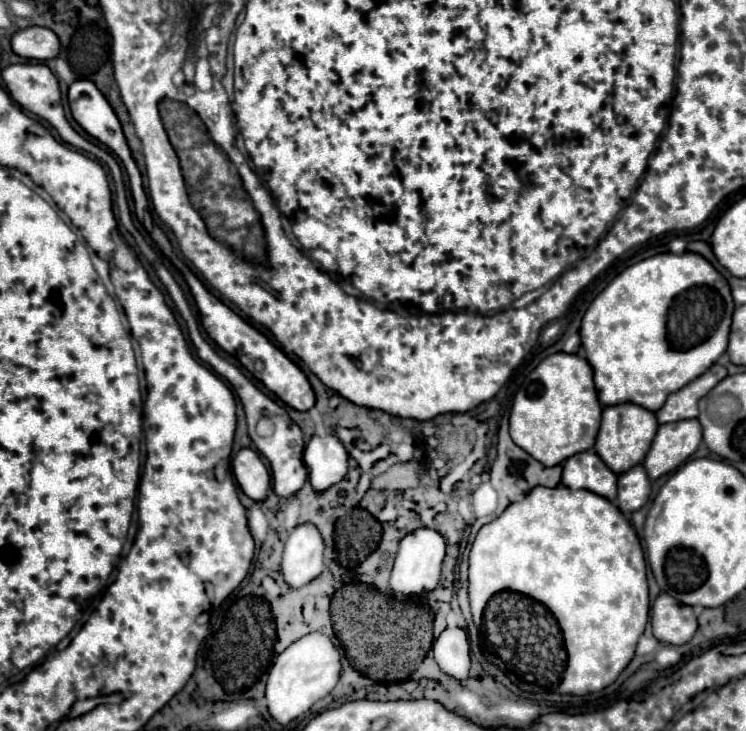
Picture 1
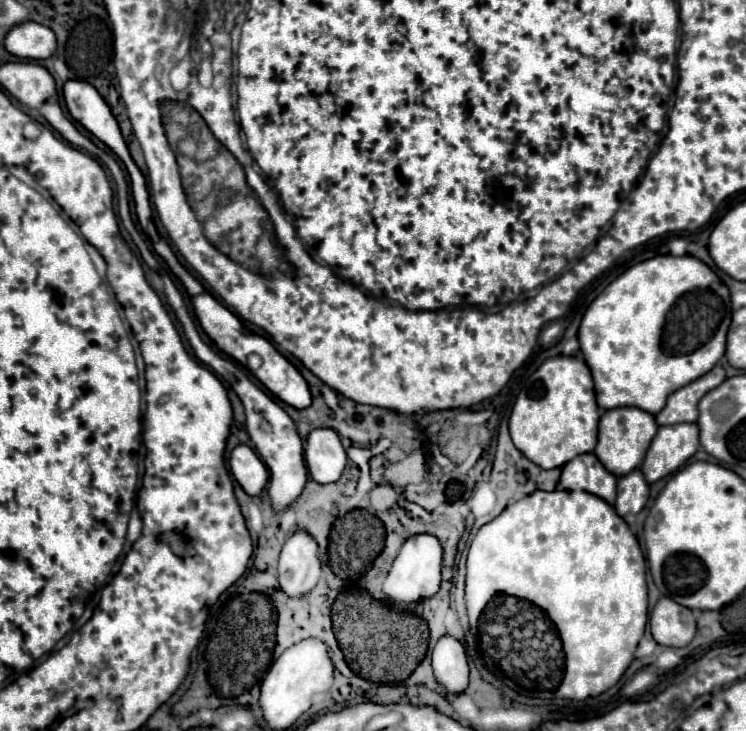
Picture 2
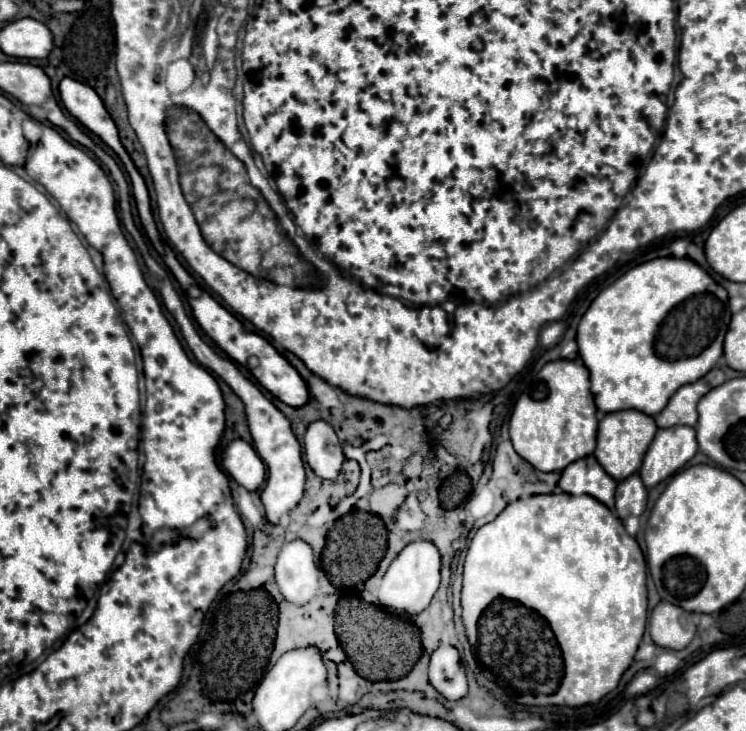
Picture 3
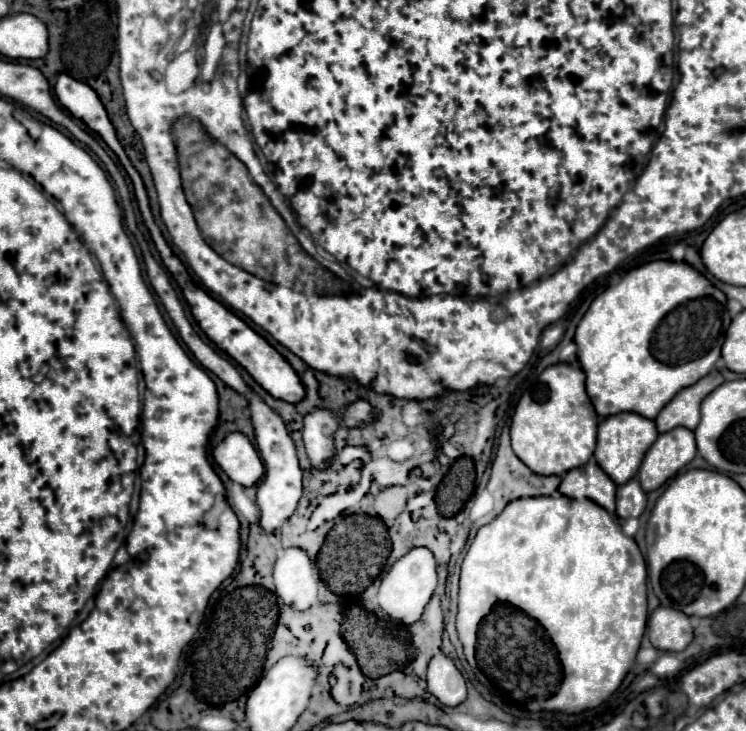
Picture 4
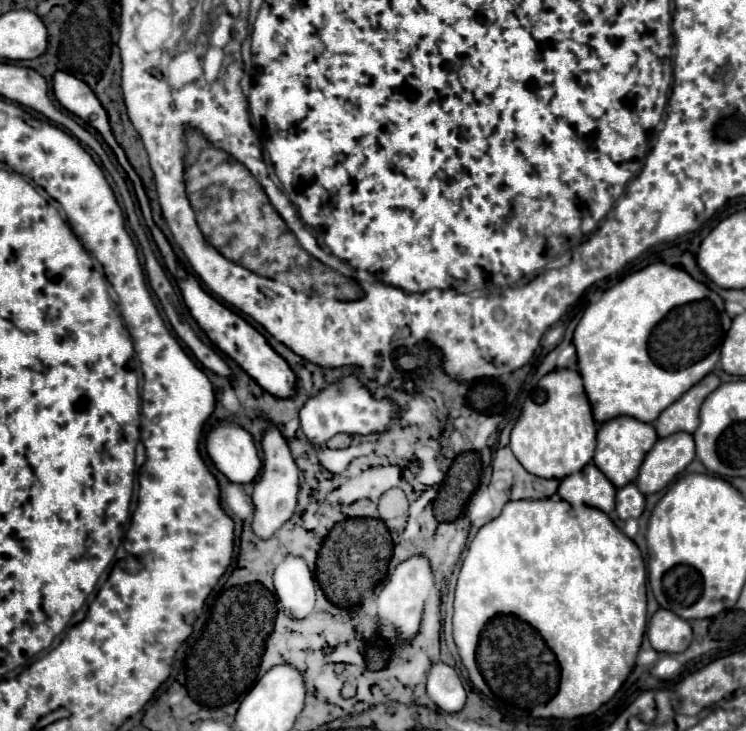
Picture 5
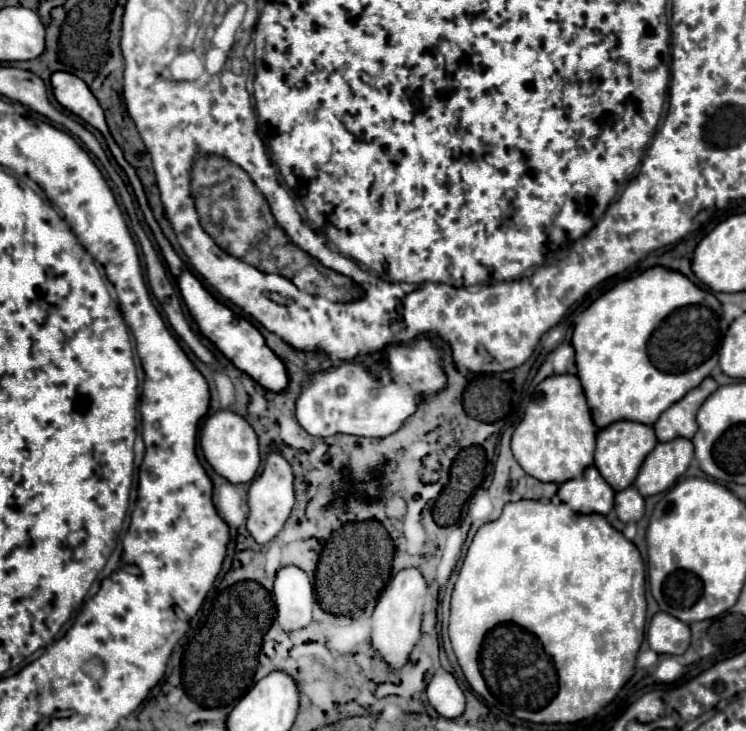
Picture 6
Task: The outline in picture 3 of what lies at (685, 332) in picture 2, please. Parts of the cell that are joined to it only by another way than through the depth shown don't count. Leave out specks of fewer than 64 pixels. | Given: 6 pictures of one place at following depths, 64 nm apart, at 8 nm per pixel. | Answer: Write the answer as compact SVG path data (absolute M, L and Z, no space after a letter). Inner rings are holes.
M656 258L634 266L596 296L578 324L578 354L590 372L596 408L604 414L632 408L656 416L680 386L700 380L700 376L716 366L722 356L728 322L730 310L726 290L696 262L686 258Z

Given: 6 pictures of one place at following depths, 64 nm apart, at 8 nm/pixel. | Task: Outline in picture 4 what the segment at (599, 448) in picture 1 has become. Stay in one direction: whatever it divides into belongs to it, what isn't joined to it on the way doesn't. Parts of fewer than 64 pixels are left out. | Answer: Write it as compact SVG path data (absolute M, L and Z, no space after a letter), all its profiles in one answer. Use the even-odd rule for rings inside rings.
M630 412L608 416L598 426L598 446L596 446L594 458L600 464L600 468L604 468L604 472L608 472L608 476L612 476L614 484L618 484L618 486L626 484L628 480L632 480L636 476L636 472L642 464L642 458L644 458L646 450L654 444L656 436L658 436L656 424L644 416L630 414Z

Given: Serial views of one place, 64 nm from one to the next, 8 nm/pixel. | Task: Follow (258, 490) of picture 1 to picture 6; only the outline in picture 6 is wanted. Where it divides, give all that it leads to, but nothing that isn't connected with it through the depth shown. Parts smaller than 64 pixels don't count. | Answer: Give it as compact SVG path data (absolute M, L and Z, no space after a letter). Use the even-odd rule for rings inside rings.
M222 408L206 418L200 432L200 446L206 462L214 468L214 472L232 484L250 482L258 472L258 466L260 466L258 436L254 428L246 422L246 418L230 408Z

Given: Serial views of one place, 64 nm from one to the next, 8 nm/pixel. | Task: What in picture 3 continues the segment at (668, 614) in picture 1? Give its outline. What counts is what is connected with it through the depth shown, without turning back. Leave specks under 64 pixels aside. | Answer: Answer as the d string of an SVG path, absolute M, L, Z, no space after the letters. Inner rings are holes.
M660 602L650 614L650 636L656 646L682 650L696 634L692 614L670 602Z

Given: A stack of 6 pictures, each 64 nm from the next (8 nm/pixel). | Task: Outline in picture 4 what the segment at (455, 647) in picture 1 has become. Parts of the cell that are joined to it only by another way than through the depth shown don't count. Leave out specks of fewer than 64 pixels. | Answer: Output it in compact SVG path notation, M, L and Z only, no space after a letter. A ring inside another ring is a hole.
M446 654L432 658L428 666L428 690L438 698L440 704L450 708L466 700L466 682Z

